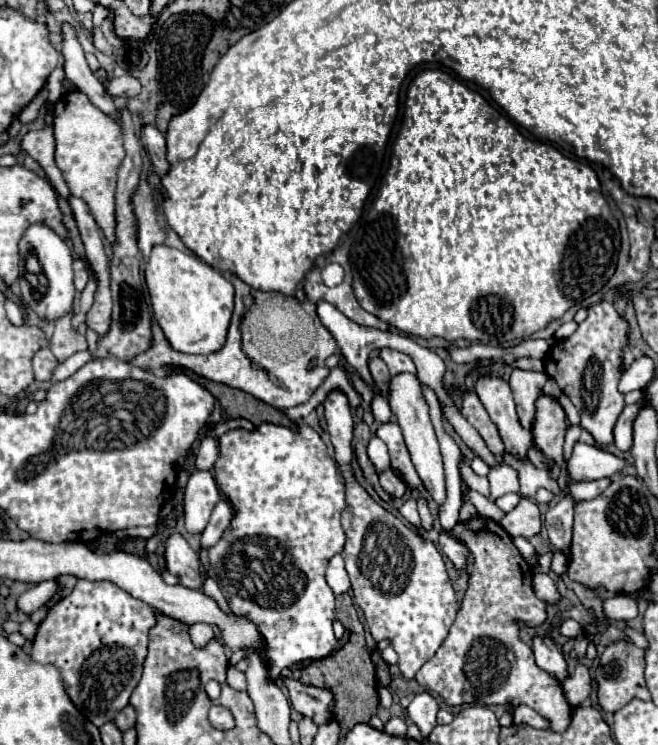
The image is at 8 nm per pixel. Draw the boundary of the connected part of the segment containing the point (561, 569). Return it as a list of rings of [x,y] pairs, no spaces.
[[[555,552],[551,561],[551,570],[561,576],[567,571],[568,559],[561,552]]]

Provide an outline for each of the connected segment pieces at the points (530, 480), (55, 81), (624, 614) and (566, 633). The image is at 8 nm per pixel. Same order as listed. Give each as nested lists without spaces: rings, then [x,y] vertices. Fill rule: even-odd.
[[[503,453],[503,463],[513,467],[519,475],[519,483],[521,483],[521,497],[535,497],[539,487],[551,489],[555,495],[559,493],[559,485],[547,477],[545,469],[537,469],[527,457],[515,457],[513,453]]]
[[[57,67],[57,69],[53,71],[53,77],[49,77],[49,81],[47,81],[47,91],[49,91],[47,101],[49,101],[49,103],[55,103],[55,101],[63,95],[61,79],[63,79],[63,69],[61,69],[61,67]]]
[[[617,595],[617,597],[611,597],[611,599],[605,599],[605,607],[613,609],[613,611],[609,611],[605,615],[609,619],[615,619],[615,621],[623,621],[623,619],[629,621],[629,619],[637,617],[637,603],[627,595]]]
[[[565,619],[565,621],[561,623],[561,627],[559,627],[559,633],[561,633],[563,637],[577,637],[577,635],[583,633],[583,629],[581,629],[581,625],[579,625],[575,619]]]

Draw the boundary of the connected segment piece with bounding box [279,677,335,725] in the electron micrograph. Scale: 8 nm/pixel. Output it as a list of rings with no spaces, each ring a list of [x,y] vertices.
[[[279,677],[279,681],[283,681],[285,687],[289,689],[289,699],[295,711],[309,717],[317,725],[323,725],[333,719],[331,709],[333,709],[335,697],[331,689],[305,685],[293,677]]]

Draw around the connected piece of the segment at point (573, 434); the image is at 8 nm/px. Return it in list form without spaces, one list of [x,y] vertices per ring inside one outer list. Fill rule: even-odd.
[[[569,427],[567,429],[567,437],[565,437],[565,459],[571,457],[571,451],[573,451],[573,445],[579,441],[579,433],[581,433],[581,427]]]

